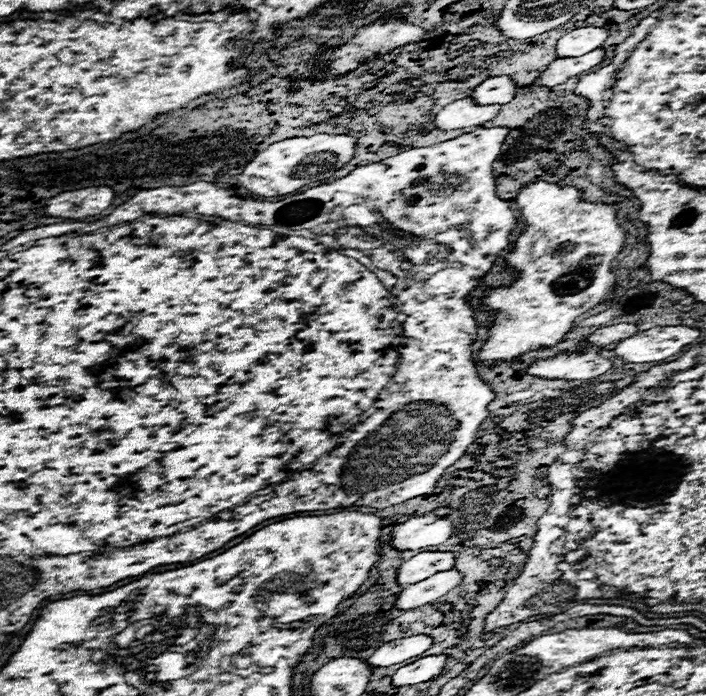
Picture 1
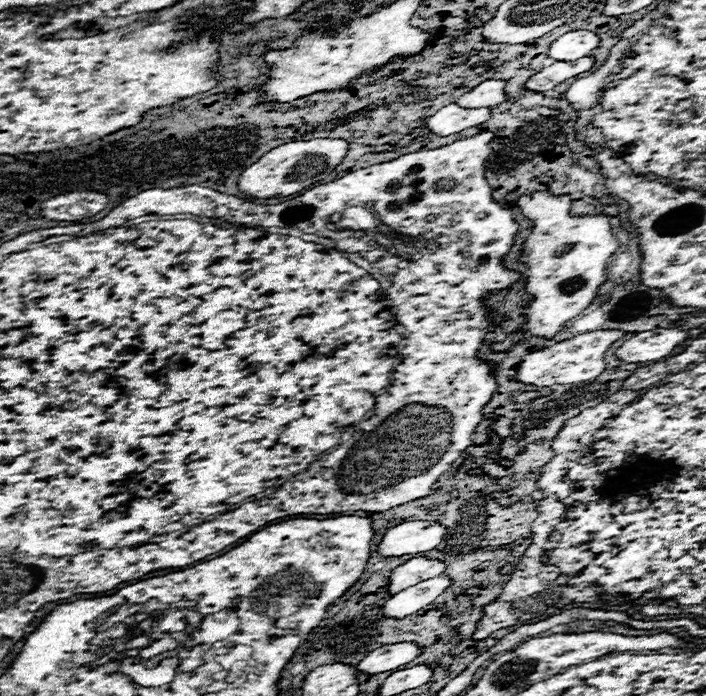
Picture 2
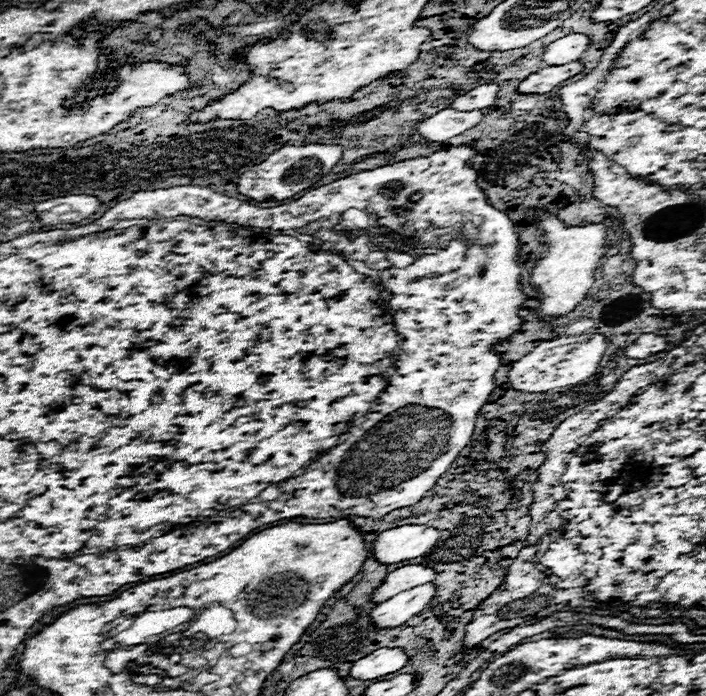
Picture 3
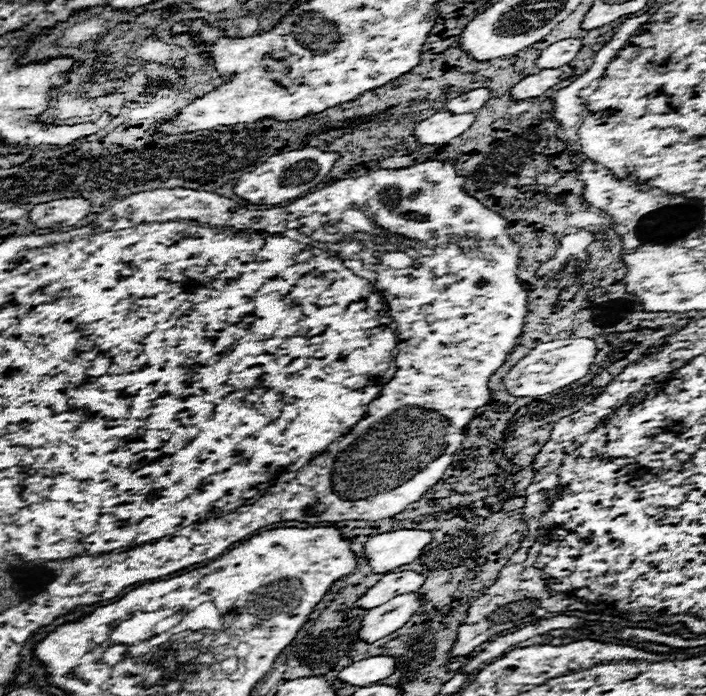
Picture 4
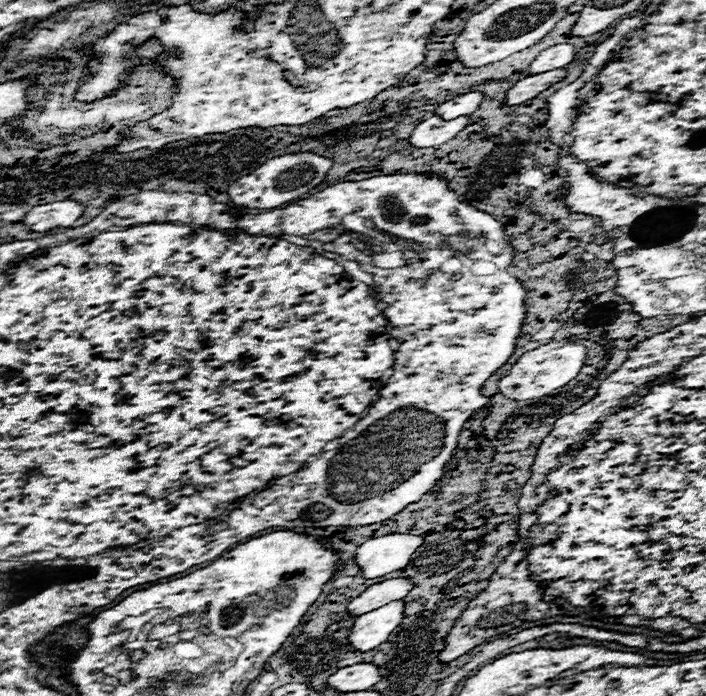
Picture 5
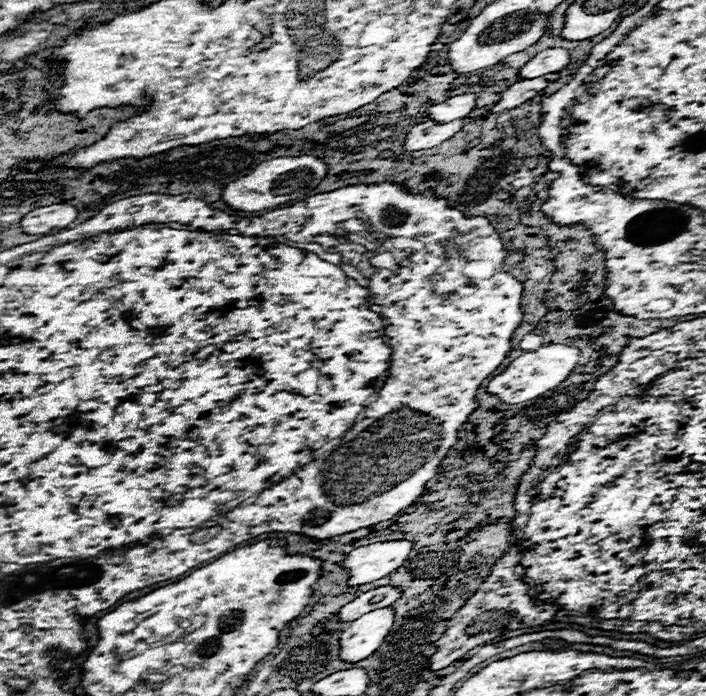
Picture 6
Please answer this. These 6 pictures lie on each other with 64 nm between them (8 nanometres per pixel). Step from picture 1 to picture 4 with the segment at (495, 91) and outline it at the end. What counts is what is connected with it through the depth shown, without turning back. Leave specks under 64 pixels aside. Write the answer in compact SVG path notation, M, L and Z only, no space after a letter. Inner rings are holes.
M478 88L478 90L470 90L450 102L446 102L446 110L452 114L464 114L464 112L476 112L480 110L486 100L490 100L490 90L488 88Z

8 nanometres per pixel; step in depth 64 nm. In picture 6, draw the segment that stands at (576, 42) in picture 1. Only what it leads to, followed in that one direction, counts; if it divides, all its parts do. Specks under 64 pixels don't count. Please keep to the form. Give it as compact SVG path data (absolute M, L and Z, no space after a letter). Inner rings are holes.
M548 48L544 52L538 52L532 60L528 60L520 72L518 78L522 80L532 80L536 76L544 76L544 74L552 74L552 72L560 72L566 68L566 64L570 62L570 54L564 48Z

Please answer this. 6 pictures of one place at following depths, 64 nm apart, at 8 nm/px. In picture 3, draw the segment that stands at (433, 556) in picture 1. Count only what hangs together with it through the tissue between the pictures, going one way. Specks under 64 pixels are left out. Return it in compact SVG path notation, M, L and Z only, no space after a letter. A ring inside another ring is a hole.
M402 566L398 570L386 574L382 584L372 592L370 600L374 604L380 604L380 602L396 596L398 592L432 582L434 576L436 576L436 572L432 568L426 568L426 566Z

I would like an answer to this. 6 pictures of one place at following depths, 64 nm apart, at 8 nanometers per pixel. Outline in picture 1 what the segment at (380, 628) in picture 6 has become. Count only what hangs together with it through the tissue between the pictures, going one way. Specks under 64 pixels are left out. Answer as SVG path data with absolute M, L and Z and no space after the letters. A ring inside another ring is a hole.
M454 568L452 570L446 570L446 572L438 572L422 582L416 582L416 584L408 584L400 594L398 598L394 600L394 606L398 610L412 610L412 608L420 608L428 602L434 602L438 600L440 596L444 596L446 592L450 592L454 586L458 586L462 582L462 576L460 572L456 572Z

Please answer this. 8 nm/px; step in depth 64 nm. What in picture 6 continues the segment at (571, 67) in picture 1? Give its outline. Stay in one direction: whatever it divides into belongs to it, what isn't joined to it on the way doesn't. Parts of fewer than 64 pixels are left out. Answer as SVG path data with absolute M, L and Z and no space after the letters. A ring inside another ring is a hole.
M546 74L546 76L534 78L534 80L520 80L502 92L498 104L492 106L490 112L504 112L504 110L516 108L516 106L524 104L526 100L532 100L540 90L544 90L554 80L558 80L558 74Z

